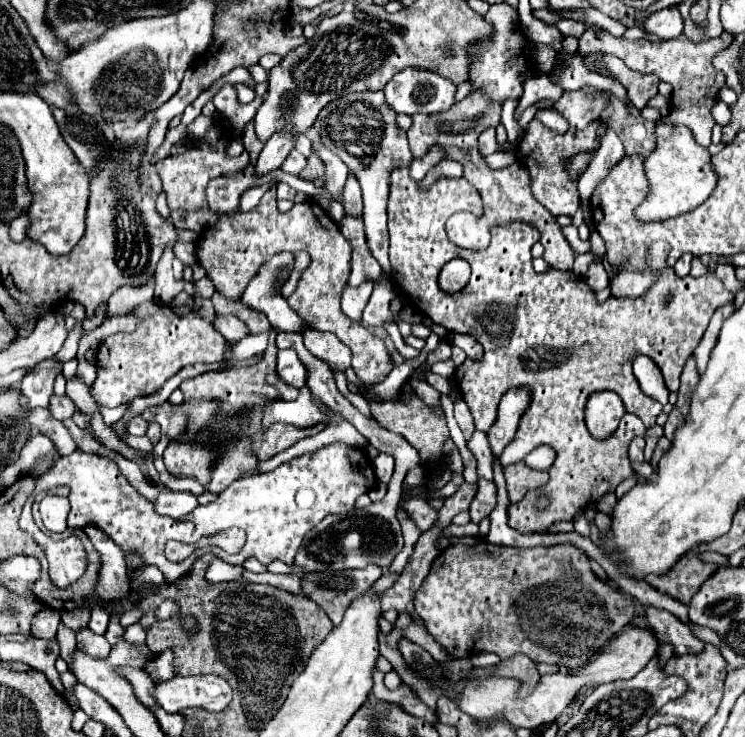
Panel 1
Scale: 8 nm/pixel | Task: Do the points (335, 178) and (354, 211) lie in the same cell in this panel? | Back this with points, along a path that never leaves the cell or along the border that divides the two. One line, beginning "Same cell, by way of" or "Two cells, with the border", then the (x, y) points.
Two cells, with the border (341, 202), (342, 194), (344, 193), (344, 186), (347, 182), (349, 175)

